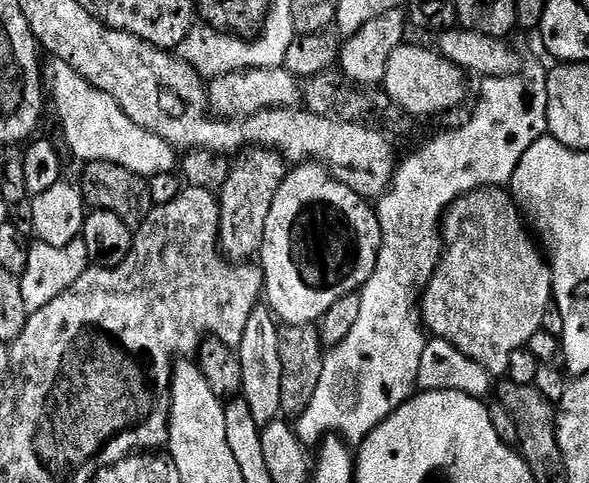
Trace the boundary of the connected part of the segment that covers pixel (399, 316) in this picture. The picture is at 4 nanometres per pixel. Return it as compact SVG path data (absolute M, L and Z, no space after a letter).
M532 60L523 65L515 76L489 76L480 88L480 101L472 112L468 124L453 132L444 132L421 146L417 152L399 161L392 187L375 205L376 217L382 230L382 246L374 274L360 289L358 295L362 310L358 322L338 347L324 357L322 378L318 378L318 390L306 410L295 421L298 438L305 446L316 446L326 436L339 434L349 445L363 444L369 434L398 406L411 400L418 388L418 365L422 362L422 350L426 343L426 329L420 319L422 290L428 287L430 278L440 265L442 251L442 221L444 213L459 196L475 188L494 188L509 183L522 162L522 154L546 135L546 82L549 69Z

